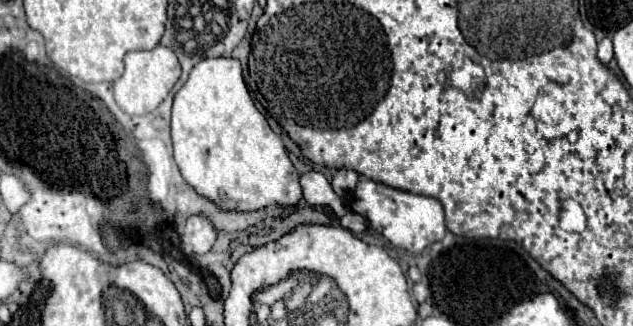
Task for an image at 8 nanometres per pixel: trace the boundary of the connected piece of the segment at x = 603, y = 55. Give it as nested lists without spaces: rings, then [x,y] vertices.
[[[605,37],[605,39],[599,43],[597,59],[599,59],[603,65],[609,65],[609,61],[613,59],[613,43],[611,43],[609,37]]]

